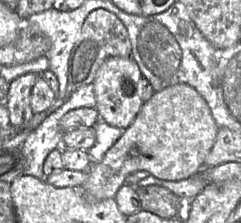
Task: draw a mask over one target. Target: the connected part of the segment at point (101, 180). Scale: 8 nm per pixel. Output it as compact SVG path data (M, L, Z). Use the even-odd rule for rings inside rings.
M179 83L154 92L137 114L135 120L127 128L119 140L106 152L99 163L90 164L87 179L82 185L87 196L94 200L115 198L119 188L125 184L126 178L137 171L147 171L152 176L167 180L179 181L190 178L201 172L204 161L214 145L219 130L208 104L191 86Z

